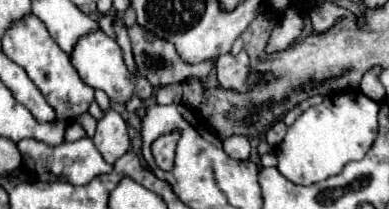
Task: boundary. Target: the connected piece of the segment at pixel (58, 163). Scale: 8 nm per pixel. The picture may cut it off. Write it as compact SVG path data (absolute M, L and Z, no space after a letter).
M83 137L73 143L63 141L61 145L55 145L55 147L43 143L43 141L37 141L37 139L23 139L17 143L17 147L23 157L23 167L41 181L57 181L59 179L59 181L65 181L71 185L87 185L93 177L97 177L101 173L109 173L109 169L111 169L111 165L105 163L105 159L95 149L95 145L89 137Z

